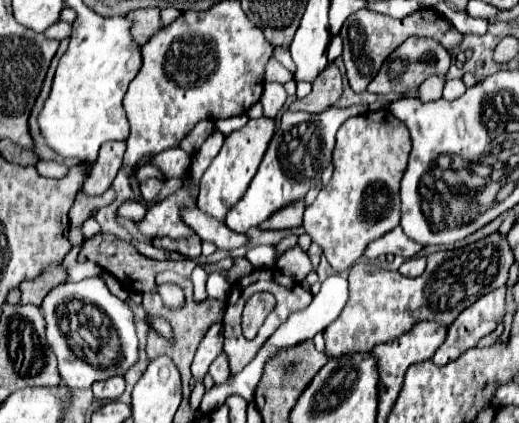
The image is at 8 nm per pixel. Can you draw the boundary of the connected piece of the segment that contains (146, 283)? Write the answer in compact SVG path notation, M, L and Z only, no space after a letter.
M98 233L90 239L86 239L82 243L82 249L78 253L78 261L84 263L84 261L94 261L98 263L104 271L108 273L114 273L114 277L128 289L128 291L136 291L136 293L146 293L146 291L154 291L154 277L162 271L174 271L174 273L180 273L182 277L190 277L192 269L196 267L192 261L156 261L156 259L150 259L142 253L138 253L134 249L134 245L114 237L114 235L108 235L108 233Z

